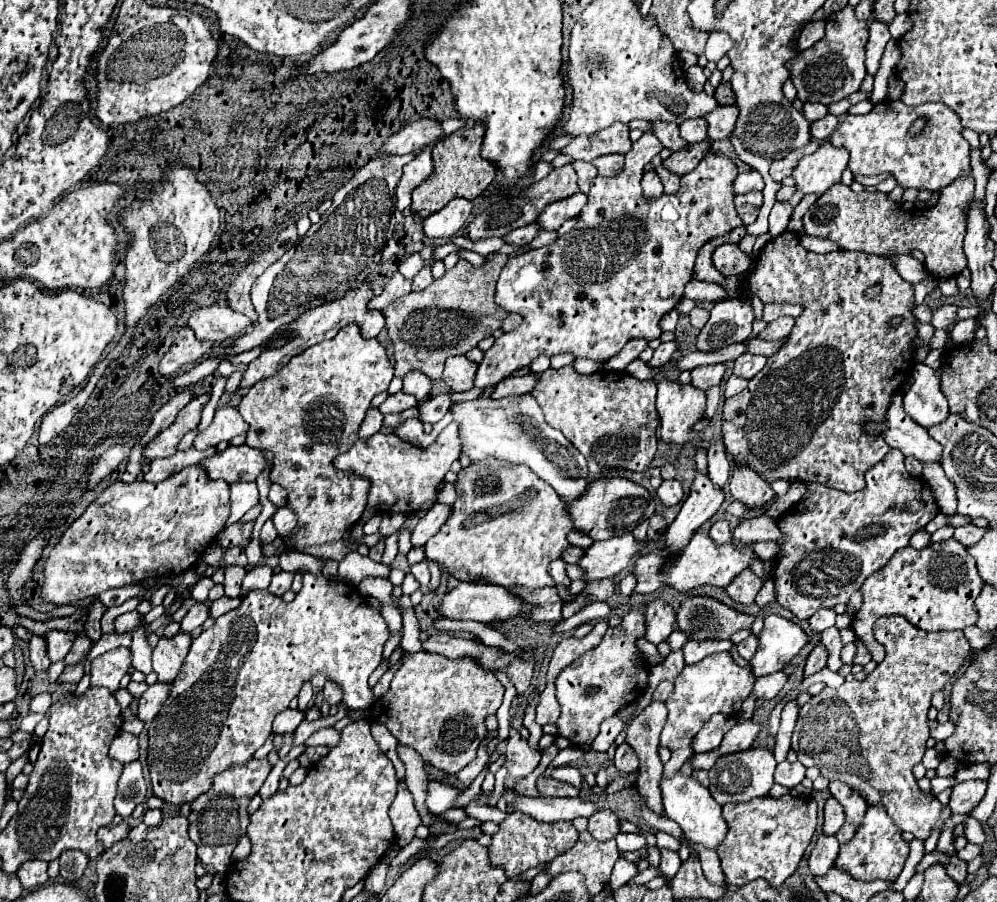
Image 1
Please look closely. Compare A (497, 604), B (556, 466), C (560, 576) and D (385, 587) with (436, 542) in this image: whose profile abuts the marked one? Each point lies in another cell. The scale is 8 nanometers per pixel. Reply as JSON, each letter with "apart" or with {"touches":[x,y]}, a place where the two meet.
{"A":{"touches":[500,585]},"B":{"touches":[529,468]},"C":{"touches":[548,570]},"D":"apart"}

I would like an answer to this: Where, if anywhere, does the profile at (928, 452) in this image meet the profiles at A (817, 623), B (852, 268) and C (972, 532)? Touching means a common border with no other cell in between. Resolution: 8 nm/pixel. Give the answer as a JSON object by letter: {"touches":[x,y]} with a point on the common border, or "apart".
{"A":"apart","B":{"touches":[879,420]},"C":"apart"}

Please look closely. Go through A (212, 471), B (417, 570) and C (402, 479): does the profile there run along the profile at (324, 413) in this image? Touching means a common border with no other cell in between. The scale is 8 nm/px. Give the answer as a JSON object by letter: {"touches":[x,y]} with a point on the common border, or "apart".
{"A":{"touches":[254,447]},"B":"apart","C":{"touches":[353,471]}}

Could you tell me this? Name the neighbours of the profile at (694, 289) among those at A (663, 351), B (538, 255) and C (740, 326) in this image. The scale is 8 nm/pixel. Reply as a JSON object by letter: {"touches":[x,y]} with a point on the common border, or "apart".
{"A":"apart","B":{"touches":[684,287]},"C":{"touches":[722,299]}}

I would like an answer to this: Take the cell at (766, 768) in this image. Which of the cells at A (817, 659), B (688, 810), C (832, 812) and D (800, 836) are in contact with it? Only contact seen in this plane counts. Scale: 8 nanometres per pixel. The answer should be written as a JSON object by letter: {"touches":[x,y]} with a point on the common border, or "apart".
{"A":"apart","B":{"touches":[713,797]},"C":"apart","D":{"touches":[744,801]}}

